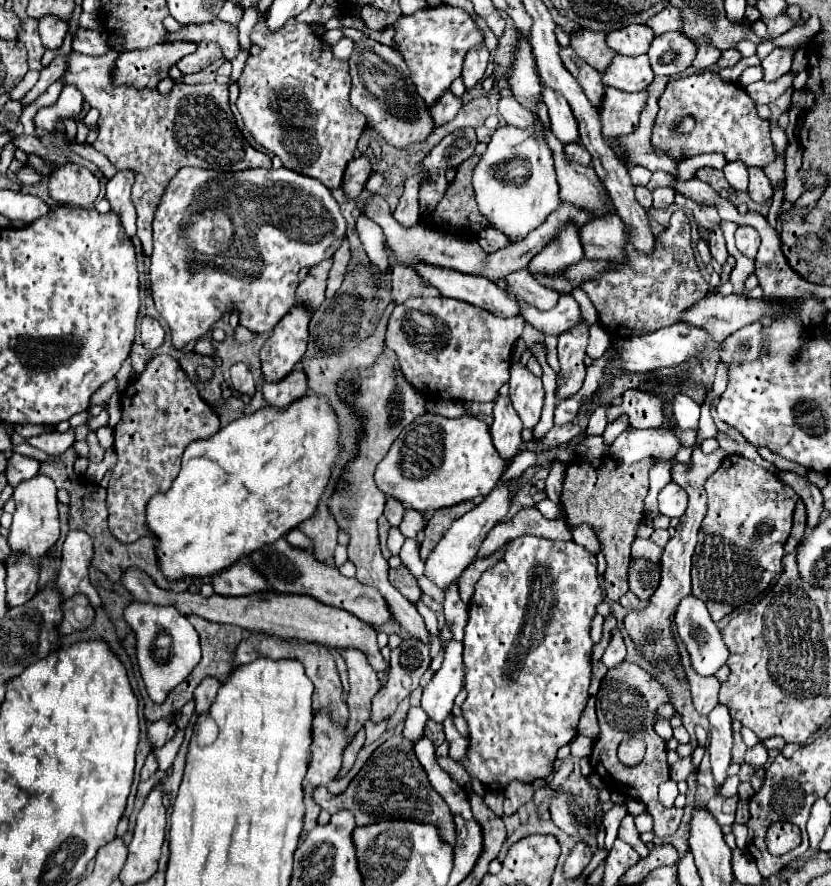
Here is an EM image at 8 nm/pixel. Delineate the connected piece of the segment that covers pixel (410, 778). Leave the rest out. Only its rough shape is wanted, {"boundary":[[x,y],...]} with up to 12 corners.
{"boundary":[[413,743],[379,745],[343,793],[313,797],[357,825],[391,819],[455,823],[431,787]]}

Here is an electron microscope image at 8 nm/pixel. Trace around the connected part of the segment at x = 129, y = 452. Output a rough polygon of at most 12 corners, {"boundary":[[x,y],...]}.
{"boundary":[[171,355],[121,393],[109,529],[151,535],[145,509],[219,417]]}

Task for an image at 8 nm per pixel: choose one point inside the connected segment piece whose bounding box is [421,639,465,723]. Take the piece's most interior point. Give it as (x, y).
(438, 699)

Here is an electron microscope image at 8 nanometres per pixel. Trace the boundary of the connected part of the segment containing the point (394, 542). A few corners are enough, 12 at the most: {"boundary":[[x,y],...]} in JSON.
{"boundary":[[399,527],[389,529],[387,545],[393,555],[403,547],[403,533]]}

